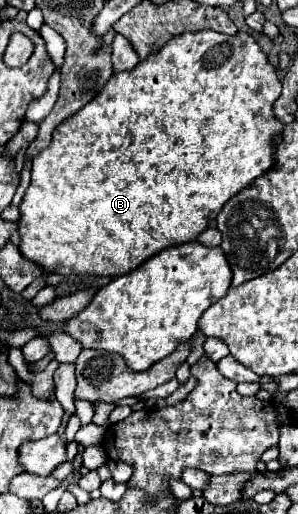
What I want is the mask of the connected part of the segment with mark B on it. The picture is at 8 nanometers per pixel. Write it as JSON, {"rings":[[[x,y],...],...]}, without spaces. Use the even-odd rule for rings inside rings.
{"rings":[[[198,31],[184,33],[170,39],[164,47],[150,53],[134,69],[124,73],[114,73],[104,89],[86,107],[74,113],[66,123],[58,125],[52,135],[52,143],[32,161],[32,183],[20,203],[20,253],[46,267],[54,273],[94,273],[94,275],[124,275],[136,269],[142,261],[156,255],[164,247],[186,243],[196,239],[204,229],[208,229],[214,217],[220,213],[222,205],[238,191],[248,187],[256,177],[272,169],[272,137],[280,131],[278,121],[272,115],[272,103],[280,93],[280,81],[276,77],[274,65],[262,53],[252,35],[238,31],[236,35],[222,35],[218,31]]]}

